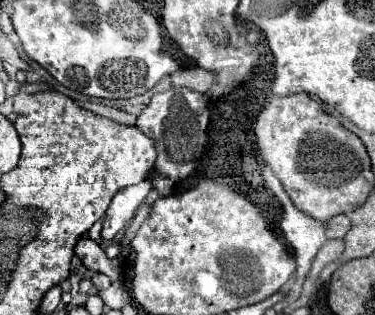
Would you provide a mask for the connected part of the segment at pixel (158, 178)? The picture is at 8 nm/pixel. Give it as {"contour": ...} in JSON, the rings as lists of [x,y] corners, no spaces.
{"contour":[[[153,170],[151,176],[153,176],[153,188],[155,188],[161,196],[169,196],[169,194],[173,194],[173,182],[171,182],[169,178],[163,178],[157,170]]]}

